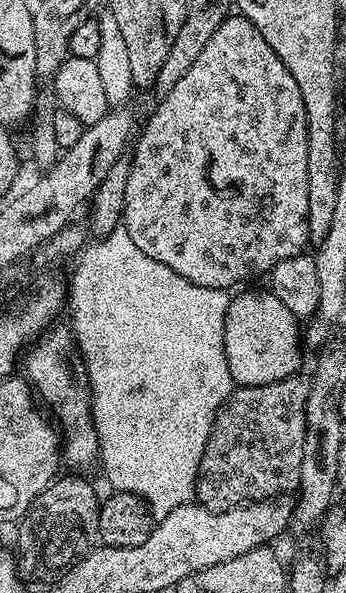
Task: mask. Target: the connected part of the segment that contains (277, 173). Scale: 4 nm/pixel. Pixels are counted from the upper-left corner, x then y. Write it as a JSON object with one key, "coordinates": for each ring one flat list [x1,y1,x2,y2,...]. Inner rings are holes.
{"coordinates":[[229,16,214,32,214,36,210,36,206,48,202,48,202,53,186,71,186,76,182,76,182,80,174,84,174,89,155,104,156,111,149,116,145,126,143,123,130,154,132,167,130,180,126,180,122,219,126,232,130,232,130,240,134,240,134,244,138,244,138,248,142,248,146,256,158,260,158,264,166,264,166,268,178,272,178,276,202,288,225,292,231,291,231,286,239,287,244,284,239,282,244,282,247,278,256,278,259,274,267,275,280,261,299,255,305,249,304,242,306,246,309,241,306,204,306,108,302,104,302,92,298,92,298,84,294,84,294,76,290,76,290,68,286,68,286,64,282,64,282,60,274,56,274,48,270,48,270,44,262,40,262,32,258,32,258,28,254,28,254,24,250,24,250,20,242,16]]}

